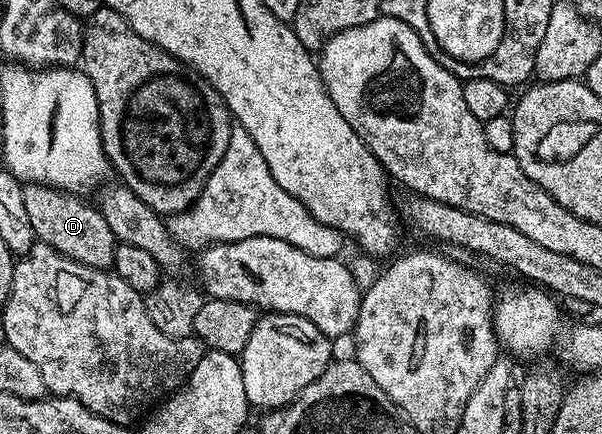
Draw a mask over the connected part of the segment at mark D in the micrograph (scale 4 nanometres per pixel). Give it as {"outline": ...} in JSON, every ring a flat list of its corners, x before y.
{"outline":[[27,184,22,189,24,194,24,206,28,213,28,218,32,221,35,241,52,246,61,256,67,256,70,260,80,262,84,266,93,268,113,269,118,240,112,234,112,226,104,222,104,214,101,207,89,204,89,199,73,192,64,192,61,188,52,188,43,184]]}

